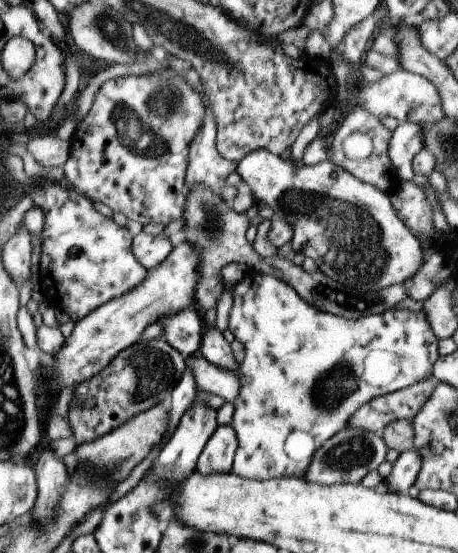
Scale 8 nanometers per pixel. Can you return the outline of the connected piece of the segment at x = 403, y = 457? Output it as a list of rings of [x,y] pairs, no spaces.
[[[413,449],[400,453],[394,461],[392,472],[386,479],[383,479],[381,487],[386,486],[389,491],[407,494],[407,490],[416,482],[421,464],[422,457],[417,450]]]

